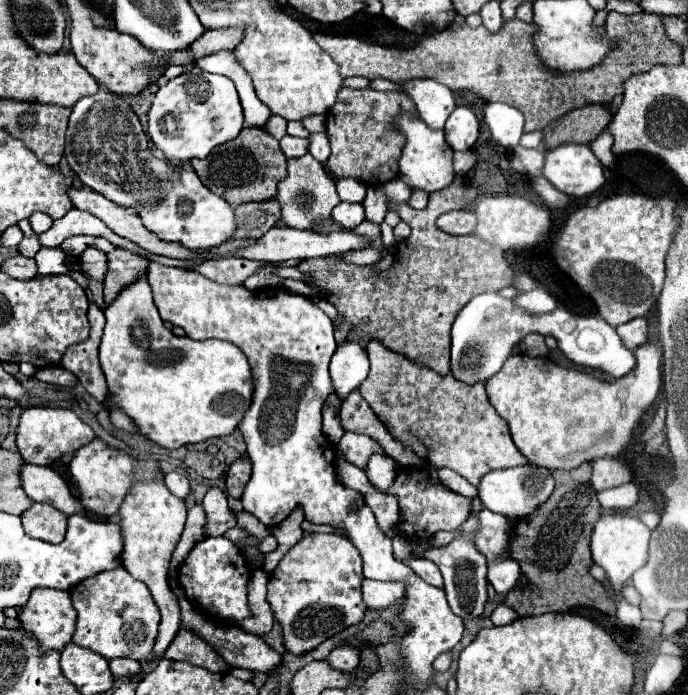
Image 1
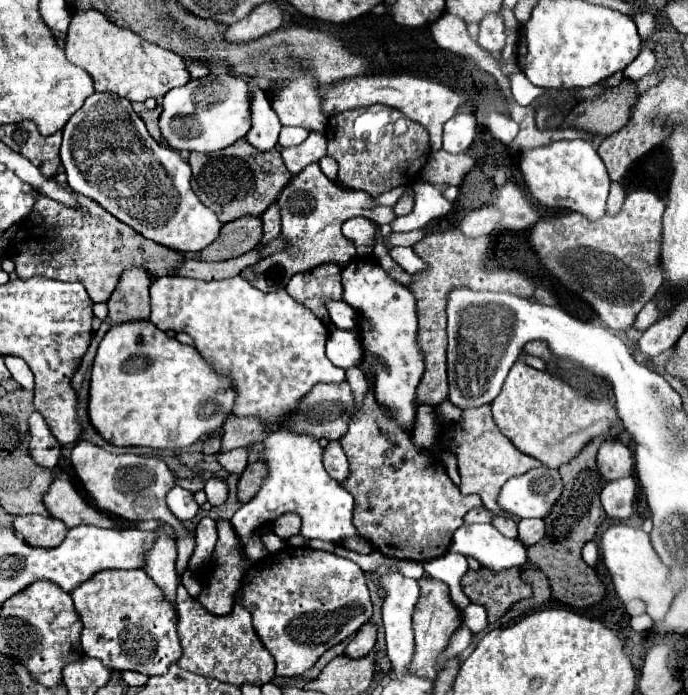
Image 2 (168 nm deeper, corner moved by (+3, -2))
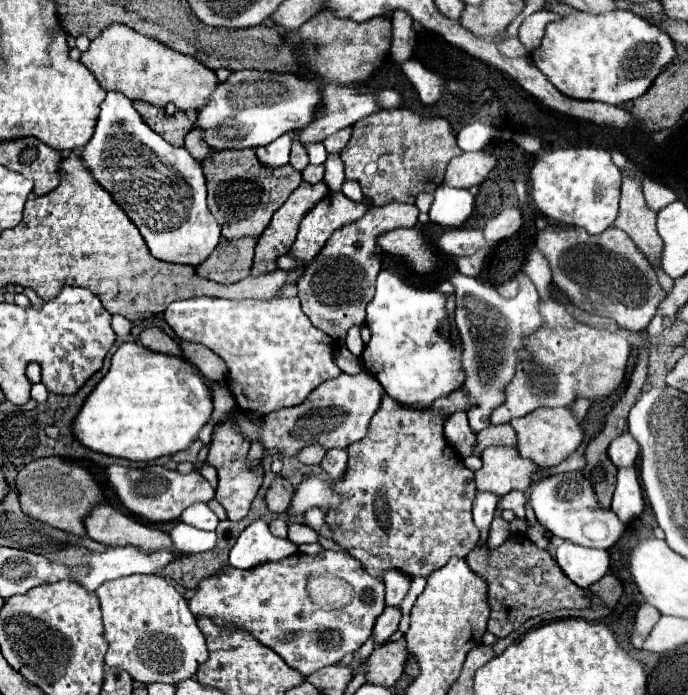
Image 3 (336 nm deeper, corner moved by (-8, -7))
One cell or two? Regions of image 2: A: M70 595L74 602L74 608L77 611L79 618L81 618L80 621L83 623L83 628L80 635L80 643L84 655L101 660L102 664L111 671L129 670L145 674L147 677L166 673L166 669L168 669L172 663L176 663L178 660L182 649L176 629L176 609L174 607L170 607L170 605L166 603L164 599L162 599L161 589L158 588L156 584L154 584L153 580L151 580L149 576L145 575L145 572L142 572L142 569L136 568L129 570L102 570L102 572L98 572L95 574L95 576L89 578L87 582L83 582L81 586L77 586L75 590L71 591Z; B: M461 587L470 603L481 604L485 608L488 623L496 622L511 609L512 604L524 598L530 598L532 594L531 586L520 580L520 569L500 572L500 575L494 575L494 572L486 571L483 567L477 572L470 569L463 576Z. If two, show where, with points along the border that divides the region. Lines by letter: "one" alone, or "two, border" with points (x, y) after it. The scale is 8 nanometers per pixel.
A: one
B: one

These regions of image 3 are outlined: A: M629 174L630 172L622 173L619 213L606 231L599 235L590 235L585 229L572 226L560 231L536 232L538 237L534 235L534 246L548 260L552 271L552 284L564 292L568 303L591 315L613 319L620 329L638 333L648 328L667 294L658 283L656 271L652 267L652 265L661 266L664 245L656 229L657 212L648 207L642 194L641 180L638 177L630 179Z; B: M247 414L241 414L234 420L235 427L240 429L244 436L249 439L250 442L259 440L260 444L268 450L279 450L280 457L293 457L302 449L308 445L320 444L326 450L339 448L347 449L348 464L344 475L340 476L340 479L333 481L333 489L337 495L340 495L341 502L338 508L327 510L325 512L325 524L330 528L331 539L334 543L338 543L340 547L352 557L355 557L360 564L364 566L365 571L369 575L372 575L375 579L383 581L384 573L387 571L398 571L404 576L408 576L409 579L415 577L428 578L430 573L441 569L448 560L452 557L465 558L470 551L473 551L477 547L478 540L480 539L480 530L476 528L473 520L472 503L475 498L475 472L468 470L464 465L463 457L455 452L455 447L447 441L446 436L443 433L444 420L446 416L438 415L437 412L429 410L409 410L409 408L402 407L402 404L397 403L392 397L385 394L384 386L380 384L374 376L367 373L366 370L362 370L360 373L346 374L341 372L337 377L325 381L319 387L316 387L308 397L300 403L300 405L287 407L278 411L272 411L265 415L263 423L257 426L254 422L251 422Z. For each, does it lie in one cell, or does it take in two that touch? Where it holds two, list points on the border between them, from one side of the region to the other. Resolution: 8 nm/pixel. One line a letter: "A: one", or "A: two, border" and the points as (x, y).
A: two, border (611, 226), (619, 228), (652, 264)
B: two, border (384, 393), (378, 409), (371, 416), (367, 424), (365, 434), (346, 448)

